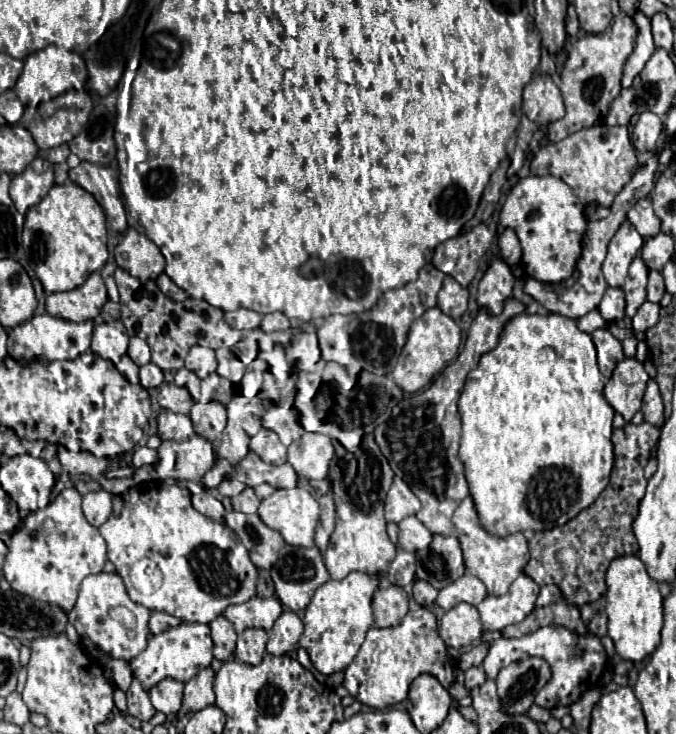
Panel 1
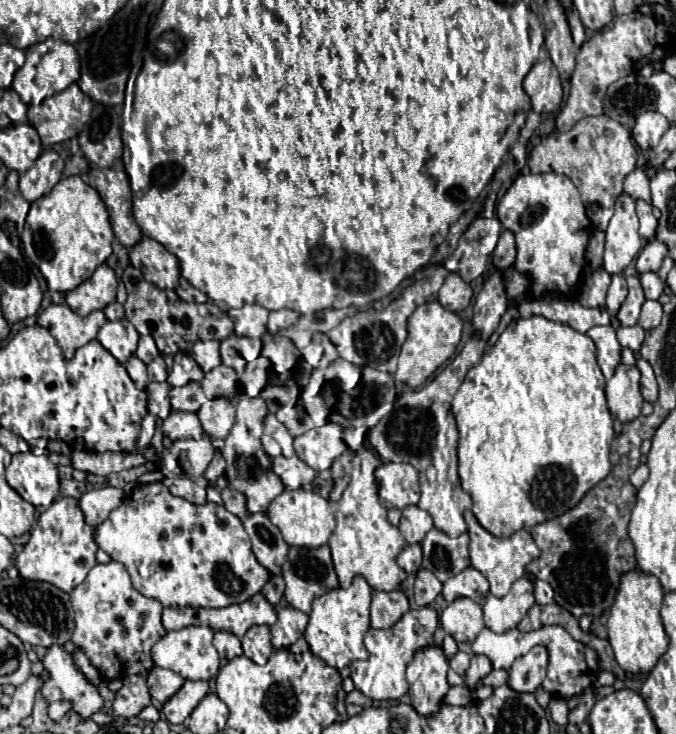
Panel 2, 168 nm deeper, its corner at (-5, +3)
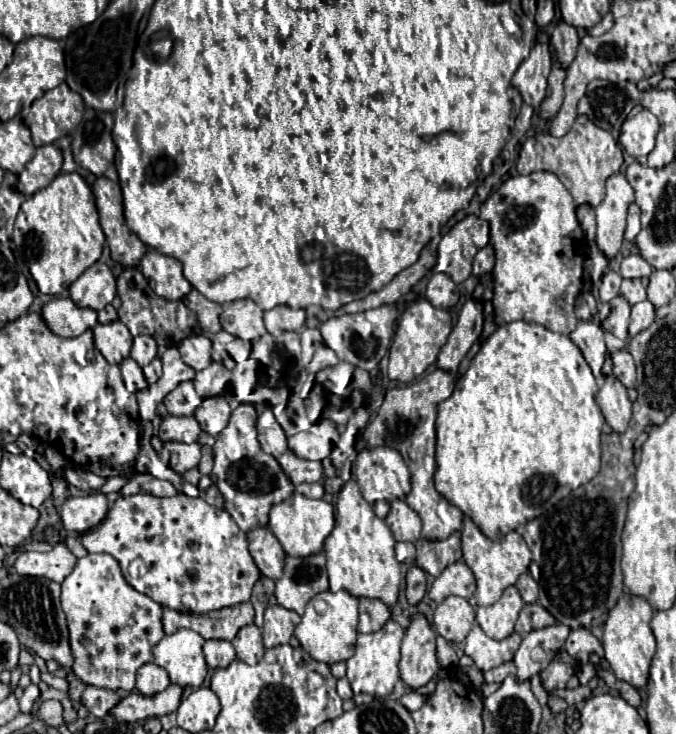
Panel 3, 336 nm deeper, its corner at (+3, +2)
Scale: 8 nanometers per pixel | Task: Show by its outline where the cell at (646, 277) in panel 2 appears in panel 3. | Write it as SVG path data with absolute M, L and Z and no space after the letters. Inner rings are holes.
M622 280L622 288L620 294L630 302L630 304L638 304L646 298L646 286L642 280Z

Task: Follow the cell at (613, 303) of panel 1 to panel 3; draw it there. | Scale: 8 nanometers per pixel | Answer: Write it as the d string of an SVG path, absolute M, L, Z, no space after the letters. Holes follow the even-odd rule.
M608 270L604 276L602 276L602 284L600 284L600 300L602 302L608 302L612 298L616 298L620 294L620 284L622 284L622 276Z

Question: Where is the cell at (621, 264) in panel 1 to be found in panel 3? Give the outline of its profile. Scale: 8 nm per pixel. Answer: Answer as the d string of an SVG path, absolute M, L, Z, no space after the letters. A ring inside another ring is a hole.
M622 172L610 176L606 180L606 198L596 208L596 244L600 252L612 260L624 242L624 228L626 228L626 212L628 206L634 202L634 190L628 184Z

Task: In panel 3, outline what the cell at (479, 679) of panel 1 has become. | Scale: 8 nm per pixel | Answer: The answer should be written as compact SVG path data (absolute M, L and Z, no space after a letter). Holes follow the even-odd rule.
M508 662L508 664L502 664L502 666L498 666L498 668L492 668L492 670L488 670L486 674L484 674L484 680L486 682L502 682L508 674L512 674L516 668L514 668L514 664L512 662Z

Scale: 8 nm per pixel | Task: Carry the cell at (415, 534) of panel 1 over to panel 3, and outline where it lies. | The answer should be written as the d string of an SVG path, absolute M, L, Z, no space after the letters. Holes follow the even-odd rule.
M394 500L390 506L392 508L386 518L386 524L392 530L396 542L416 542L422 532L420 516L402 500Z

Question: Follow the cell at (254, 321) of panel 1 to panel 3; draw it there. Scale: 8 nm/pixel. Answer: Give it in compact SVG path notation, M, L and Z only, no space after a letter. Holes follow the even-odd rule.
M234 300L224 306L220 314L222 328L242 340L254 340L266 334L264 322L262 322L262 310L252 300Z

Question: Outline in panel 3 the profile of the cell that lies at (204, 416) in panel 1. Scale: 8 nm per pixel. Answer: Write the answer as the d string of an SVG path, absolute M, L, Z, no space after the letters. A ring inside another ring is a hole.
M214 396L214 398L204 398L200 408L196 408L194 416L204 432L208 432L210 436L218 436L226 428L230 412L232 410L228 402L222 396Z

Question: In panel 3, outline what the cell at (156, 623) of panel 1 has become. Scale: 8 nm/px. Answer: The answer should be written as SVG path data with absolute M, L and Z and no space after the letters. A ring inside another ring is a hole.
M250 602L236 604L232 608L222 608L216 612L206 614L184 614L170 608L164 608L162 624L166 634L174 634L180 628L188 628L198 632L202 638L220 638L220 640L234 640L242 626L254 622L254 608Z

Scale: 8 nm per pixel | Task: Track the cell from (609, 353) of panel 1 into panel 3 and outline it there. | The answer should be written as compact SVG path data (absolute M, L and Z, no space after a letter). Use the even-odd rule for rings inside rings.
M578 322L578 328L570 334L572 342L582 350L586 362L590 364L596 378L602 378L600 370L606 358L606 342L604 342L604 330L594 322Z

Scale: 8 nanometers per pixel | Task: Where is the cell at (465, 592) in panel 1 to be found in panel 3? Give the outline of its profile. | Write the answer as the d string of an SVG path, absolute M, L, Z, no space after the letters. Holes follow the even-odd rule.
M454 562L450 564L432 584L432 588L428 590L428 596L434 602L442 602L446 596L462 596L462 598L472 598L476 592L476 580L472 570L462 562Z

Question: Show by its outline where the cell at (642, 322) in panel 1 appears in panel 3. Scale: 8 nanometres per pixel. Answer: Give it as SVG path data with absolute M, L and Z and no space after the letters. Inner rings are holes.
M644 300L632 306L632 316L630 316L630 336L636 336L638 332L642 332L644 328L648 328L654 320L654 304Z

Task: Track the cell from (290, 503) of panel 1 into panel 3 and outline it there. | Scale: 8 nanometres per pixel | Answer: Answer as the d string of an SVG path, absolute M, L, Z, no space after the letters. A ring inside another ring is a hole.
M294 492L288 500L276 504L270 510L268 528L274 532L274 536L278 538L288 556L310 556L322 550L324 538L334 528L334 506L324 500L312 500L304 494Z

